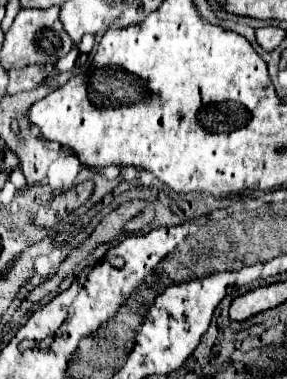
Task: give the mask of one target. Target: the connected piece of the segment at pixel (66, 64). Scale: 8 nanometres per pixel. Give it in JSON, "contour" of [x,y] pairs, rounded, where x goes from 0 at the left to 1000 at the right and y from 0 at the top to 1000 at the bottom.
{"contour":[[[254,116],[251,132],[202,164],[202,179],[209,179],[209,190],[230,190],[230,185],[251,185],[251,174],[258,174],[258,164],[265,164],[275,148],[268,116]]]}

